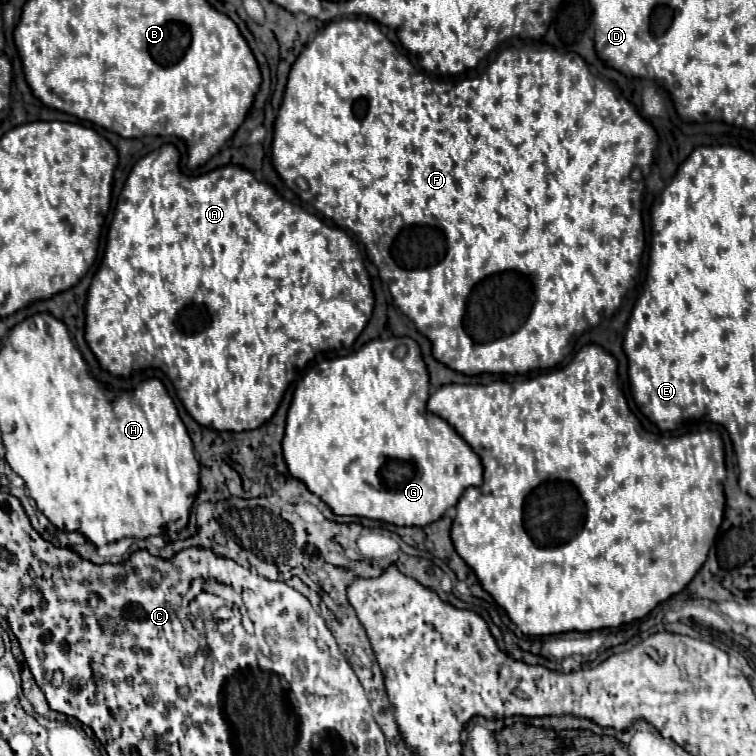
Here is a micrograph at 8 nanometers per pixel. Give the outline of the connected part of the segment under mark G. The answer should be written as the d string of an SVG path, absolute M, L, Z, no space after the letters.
M390 337L390 339L372 339L366 345L362 345L358 351L350 351L348 355L340 355L334 359L324 359L320 363L314 363L312 369L302 377L302 381L296 385L292 405L288 409L288 419L286 419L286 435L282 441L282 451L284 451L284 461L288 465L288 471L292 477L300 479L306 483L306 487L322 497L336 515L356 515L356 517L366 517L366 519L378 519L386 521L392 525L430 525L438 521L446 509L454 507L460 499L460 495L468 487L480 487L482 485L482 475L484 467L480 457L470 449L470 445L456 433L452 425L448 425L442 417L430 413L426 409L428 401L428 389L430 389L430 375L426 369L426 363L422 359L422 351L418 343L410 337Z

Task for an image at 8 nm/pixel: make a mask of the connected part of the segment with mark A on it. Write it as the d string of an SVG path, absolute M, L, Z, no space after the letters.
M168 143L148 153L134 165L116 203L114 219L108 231L106 255L88 289L86 341L94 351L100 367L112 375L130 375L144 367L160 367L174 383L186 411L200 425L216 431L246 431L260 427L276 413L290 379L296 377L296 373L306 367L318 353L350 347L366 327L372 309L374 293L360 247L344 229L330 227L320 217L310 215L302 207L282 199L272 185L258 181L248 169L240 165L226 165L210 171L208 175L188 177L180 169L180 151Z

